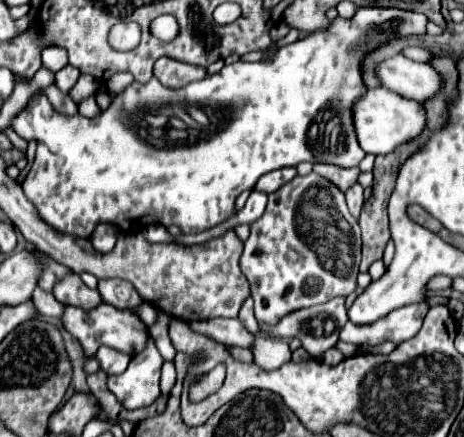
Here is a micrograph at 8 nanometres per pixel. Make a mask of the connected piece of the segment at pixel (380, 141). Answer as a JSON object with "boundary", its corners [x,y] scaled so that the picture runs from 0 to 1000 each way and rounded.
{"boundary":[[[825,199],[795,204],[761,236],[761,291],[774,323],[774,336],[800,355],[830,355],[843,350],[864,327],[907,309],[916,281],[916,254],[907,236],[890,236],[886,227],[864,227],[864,217],[847,217]]]}

